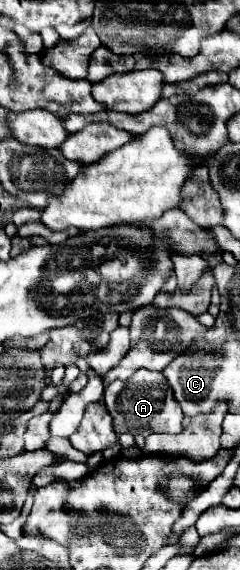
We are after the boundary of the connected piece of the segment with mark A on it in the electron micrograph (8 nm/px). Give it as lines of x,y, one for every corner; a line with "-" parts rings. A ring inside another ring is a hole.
140,369
137,375
131,377
129,383
125,385
123,399
121,399
121,381
113,381
111,385
105,387
103,401
105,401
107,411
113,417
113,425
115,425
117,435
131,433
131,435
147,437
151,433
179,433
183,430
183,411
173,397
171,385
167,385
167,379
161,375
161,372
-
139,373
143,373
143,377
-
141,381
143,381
143,387
139,385

